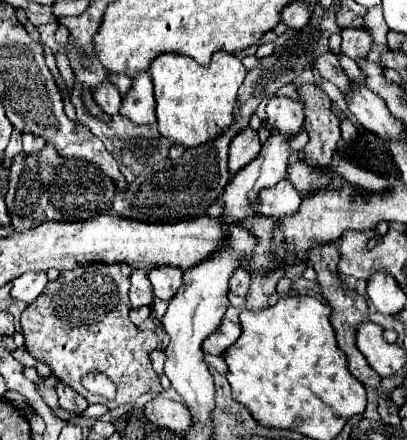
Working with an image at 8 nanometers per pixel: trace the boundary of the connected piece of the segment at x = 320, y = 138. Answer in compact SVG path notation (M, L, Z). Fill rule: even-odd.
M301 84L297 88L299 94L299 102L305 106L305 124L303 130L307 130L309 134L309 142L305 144L305 162L311 166L329 166L335 146L341 140L341 130L339 130L339 118L337 114L333 114L331 110L331 98L315 84Z

